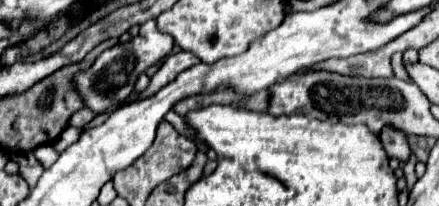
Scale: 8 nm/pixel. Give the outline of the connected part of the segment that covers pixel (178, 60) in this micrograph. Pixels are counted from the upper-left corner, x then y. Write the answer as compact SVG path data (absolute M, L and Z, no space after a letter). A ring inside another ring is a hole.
M178 52L178 54L170 54L170 56L166 56L164 62L162 62L162 66L160 66L160 70L152 76L150 86L140 94L140 98L146 98L148 94L158 92L162 86L166 86L168 82L172 82L182 70L186 70L186 68L198 64L198 62L200 62L200 60L194 58L194 56L188 54L188 52Z

